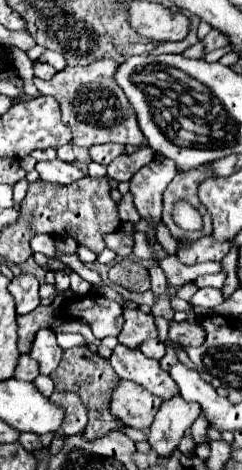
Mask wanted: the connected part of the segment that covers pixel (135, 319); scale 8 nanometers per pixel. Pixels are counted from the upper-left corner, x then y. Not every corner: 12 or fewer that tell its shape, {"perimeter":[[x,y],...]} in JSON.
{"perimeter":[[123,310],[125,326],[119,344],[137,348],[157,338],[153,314]]}

